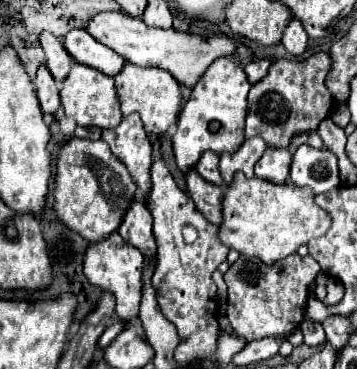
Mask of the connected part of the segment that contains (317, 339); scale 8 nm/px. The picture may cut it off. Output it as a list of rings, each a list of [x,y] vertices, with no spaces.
[[[306,321],[306,323],[302,323],[300,331],[304,333],[304,343],[308,347],[318,347],[318,345],[322,345],[326,341],[324,327],[318,321]]]

